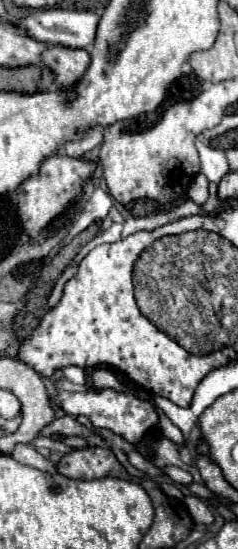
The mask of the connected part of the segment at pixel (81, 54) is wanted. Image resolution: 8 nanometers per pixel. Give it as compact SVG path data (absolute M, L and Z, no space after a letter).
M47 47L43 53L43 63L55 73L57 91L71 91L75 83L83 77L89 67L89 53L85 49L65 49Z

